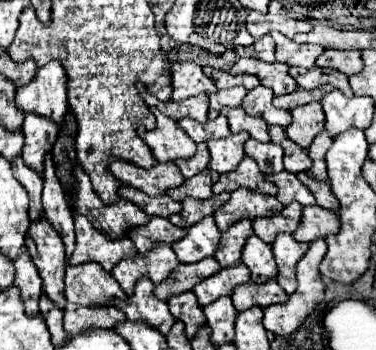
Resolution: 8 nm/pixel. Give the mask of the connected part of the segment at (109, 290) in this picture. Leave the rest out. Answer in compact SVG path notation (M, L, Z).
M83 262L67 266L65 298L73 304L107 304L115 296L125 296L117 280L105 272L97 262Z

